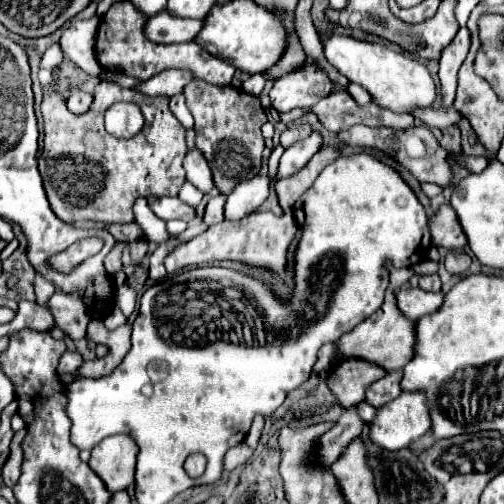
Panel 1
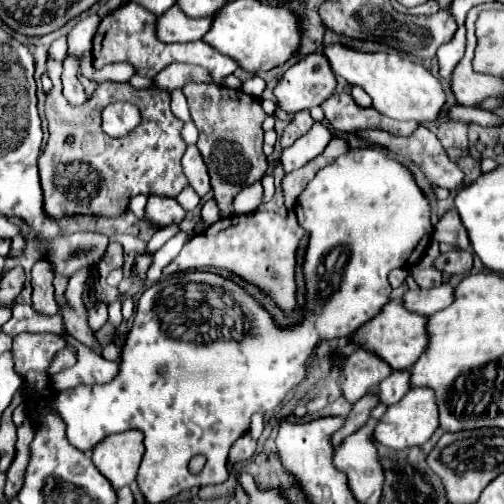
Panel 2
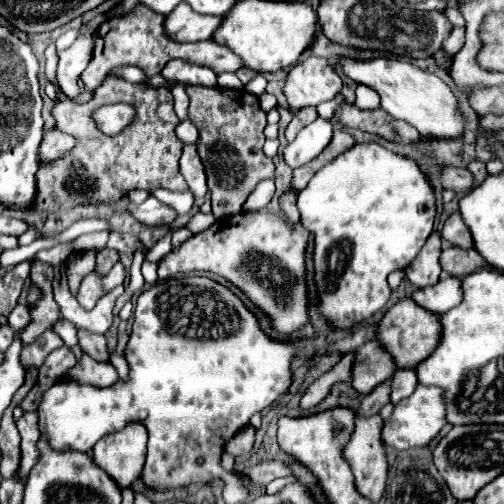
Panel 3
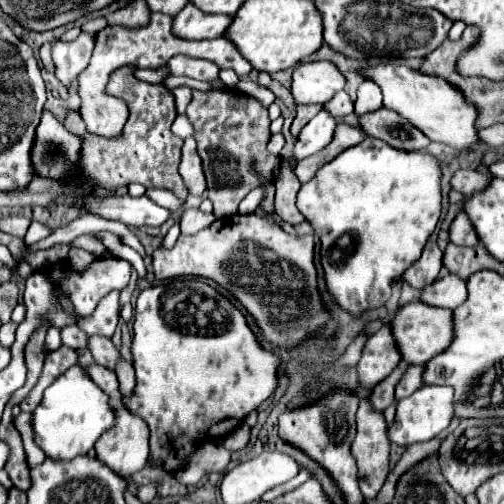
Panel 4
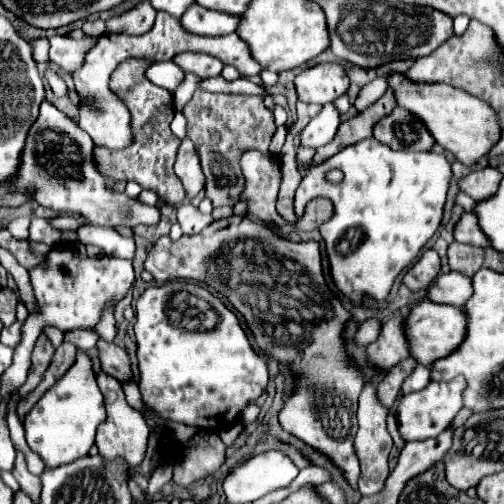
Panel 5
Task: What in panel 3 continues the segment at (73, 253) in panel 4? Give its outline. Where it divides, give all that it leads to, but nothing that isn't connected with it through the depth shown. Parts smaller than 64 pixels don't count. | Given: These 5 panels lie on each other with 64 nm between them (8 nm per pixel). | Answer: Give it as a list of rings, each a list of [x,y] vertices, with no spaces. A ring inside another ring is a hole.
[[[82,252],[76,254],[76,258],[68,258],[68,284],[72,294],[76,294],[76,288],[80,286],[80,280],[92,272],[96,266],[96,254],[94,252]]]

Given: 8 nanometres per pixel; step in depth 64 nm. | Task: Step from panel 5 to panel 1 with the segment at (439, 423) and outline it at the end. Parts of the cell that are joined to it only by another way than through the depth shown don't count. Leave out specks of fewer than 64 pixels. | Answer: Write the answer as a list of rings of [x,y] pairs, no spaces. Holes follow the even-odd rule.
[[[402,392],[396,400],[382,406],[374,422],[370,422],[370,440],[374,440],[384,450],[400,450],[400,448],[408,448],[414,440],[424,436],[430,428],[432,428],[432,418],[430,418],[426,394],[424,392]]]

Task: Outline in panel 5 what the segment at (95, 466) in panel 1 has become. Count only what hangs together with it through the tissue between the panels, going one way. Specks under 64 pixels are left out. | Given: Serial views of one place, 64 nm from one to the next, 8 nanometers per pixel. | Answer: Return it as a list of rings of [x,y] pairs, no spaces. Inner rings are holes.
[[[100,372],[100,374],[98,374],[98,386],[100,386],[102,394],[104,394],[106,414],[108,414],[108,416],[106,416],[106,420],[98,426],[96,446],[98,446],[100,454],[106,456],[106,458],[122,456],[122,458],[130,464],[130,468],[132,468],[132,466],[138,466],[138,464],[144,460],[144,456],[146,456],[146,444],[148,444],[148,434],[150,434],[148,424],[146,424],[144,416],[142,416],[138,410],[134,410],[134,408],[128,406],[126,398],[124,398],[122,384],[120,384],[114,376],[110,376],[110,374],[106,374],[106,372]]]

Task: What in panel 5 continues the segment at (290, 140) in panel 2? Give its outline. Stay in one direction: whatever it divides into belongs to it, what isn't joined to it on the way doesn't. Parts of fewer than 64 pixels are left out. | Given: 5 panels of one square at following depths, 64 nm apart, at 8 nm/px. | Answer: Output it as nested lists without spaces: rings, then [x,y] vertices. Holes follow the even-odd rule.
[[[298,102],[298,120],[292,126],[292,134],[298,134],[304,130],[304,126],[320,112],[320,104],[306,104],[306,102]]]

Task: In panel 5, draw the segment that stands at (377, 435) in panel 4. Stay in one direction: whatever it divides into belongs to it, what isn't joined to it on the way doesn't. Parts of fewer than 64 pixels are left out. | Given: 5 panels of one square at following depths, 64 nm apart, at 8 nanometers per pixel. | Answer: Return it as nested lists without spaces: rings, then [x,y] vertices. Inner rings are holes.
[[[366,382],[362,394],[360,394],[360,406],[358,406],[358,424],[360,430],[356,434],[356,454],[360,458],[360,480],[358,480],[358,488],[362,492],[362,496],[374,496],[384,488],[384,482],[390,474],[388,468],[388,456],[390,450],[394,446],[388,430],[386,430],[386,416],[388,416],[388,408],[378,400],[376,396],[376,386],[372,382]]]

